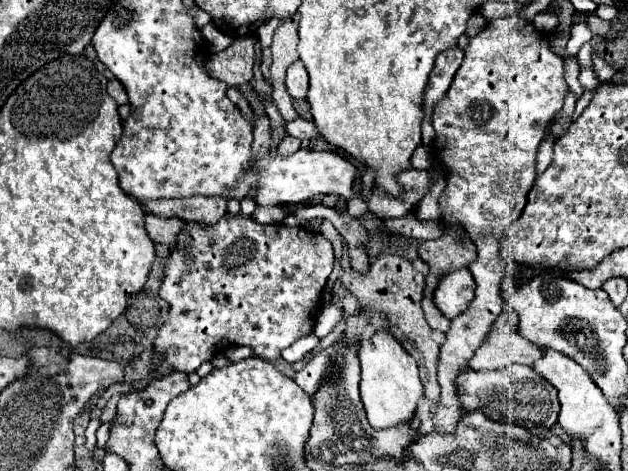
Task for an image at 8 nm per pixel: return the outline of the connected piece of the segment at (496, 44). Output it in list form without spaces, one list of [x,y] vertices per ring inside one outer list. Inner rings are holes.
[[[498,18],[492,20],[478,36],[470,38],[468,48],[464,50],[464,62],[456,72],[456,78],[446,94],[446,98],[434,110],[434,148],[442,164],[448,166],[450,174],[446,174],[446,188],[440,196],[440,220],[452,228],[464,228],[466,234],[478,248],[478,258],[468,266],[476,280],[476,298],[470,302],[468,310],[456,316],[446,332],[446,342],[440,350],[440,366],[438,366],[438,382],[442,386],[442,396],[438,402],[438,410],[434,414],[434,432],[454,434],[460,422],[460,406],[456,396],[454,378],[460,370],[468,368],[466,360],[472,358],[474,350],[484,342],[486,334],[494,320],[502,314],[504,300],[498,294],[504,276],[508,274],[508,264],[498,258],[498,246],[506,232],[506,228],[520,218],[526,196],[536,180],[536,150],[546,136],[548,126],[560,112],[562,102],[566,98],[568,84],[564,80],[564,60],[550,50],[548,36],[538,32],[532,22],[522,18]]]

